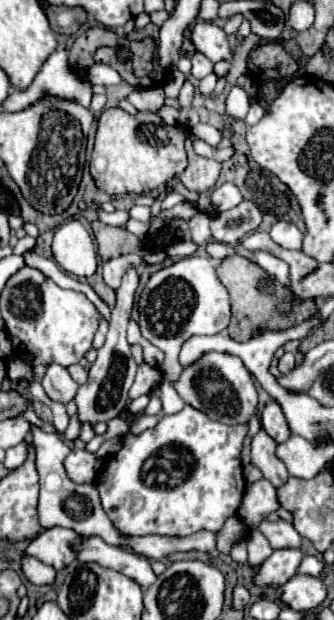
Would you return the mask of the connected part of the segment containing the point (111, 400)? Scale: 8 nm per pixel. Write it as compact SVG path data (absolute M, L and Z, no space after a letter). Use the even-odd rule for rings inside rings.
M129 269L123 277L121 287L115 291L117 293L117 305L111 309L111 319L109 319L109 331L107 331L107 339L105 345L97 351L97 359L89 369L89 381L85 385L79 387L75 403L77 403L77 417L79 423L91 423L93 427L99 421L109 421L117 415L121 415L125 411L125 403L127 403L127 391L133 385L135 379L135 371L137 371L137 363L131 355L131 345L127 343L127 325L131 319L131 309L133 309L133 297L139 285L139 277L135 273L135 269Z

